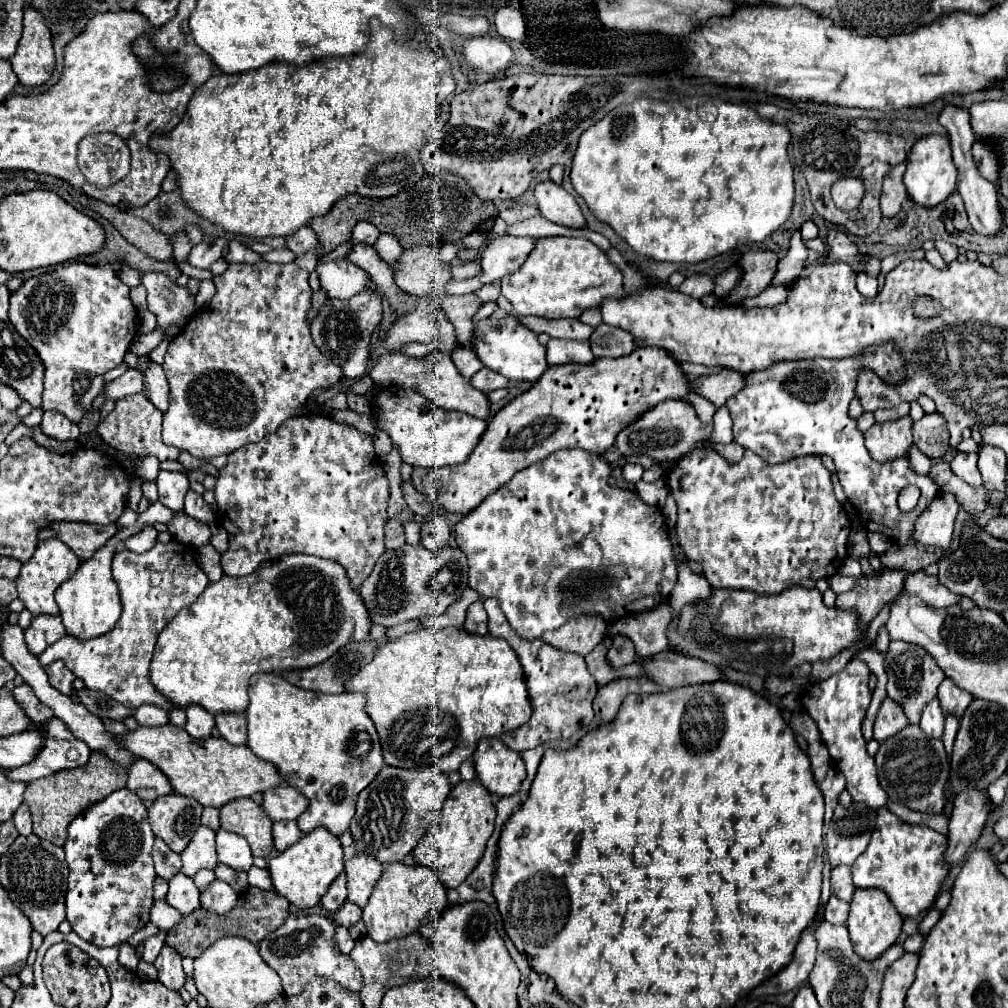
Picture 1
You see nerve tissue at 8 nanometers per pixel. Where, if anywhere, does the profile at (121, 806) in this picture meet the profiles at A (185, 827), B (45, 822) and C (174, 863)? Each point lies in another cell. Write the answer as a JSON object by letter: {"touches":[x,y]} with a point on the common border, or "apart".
{"A":{"touches":[150,824]},"B":{"touches":[85,810]},"C":{"touches":[152,858]}}

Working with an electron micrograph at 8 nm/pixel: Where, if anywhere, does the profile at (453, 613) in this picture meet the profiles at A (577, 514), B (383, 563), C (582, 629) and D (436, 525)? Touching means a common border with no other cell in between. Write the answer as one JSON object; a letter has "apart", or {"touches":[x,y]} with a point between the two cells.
{"A":{"touches":[474,590]},"B":{"touches":[445,609]},"C":"apart","D":"apart"}

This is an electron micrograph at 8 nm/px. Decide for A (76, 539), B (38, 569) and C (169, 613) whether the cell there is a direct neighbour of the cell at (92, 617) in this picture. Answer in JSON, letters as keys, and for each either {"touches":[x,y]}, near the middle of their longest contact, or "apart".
{"A":{"touches":[99,549]},"B":{"touches":[60,586]},"C":{"touches":[121,607]}}

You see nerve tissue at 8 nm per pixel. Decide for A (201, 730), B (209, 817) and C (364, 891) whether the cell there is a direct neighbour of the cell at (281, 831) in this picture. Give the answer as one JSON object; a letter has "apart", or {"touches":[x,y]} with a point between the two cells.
{"A":"apart","B":"apart","C":"apart"}

